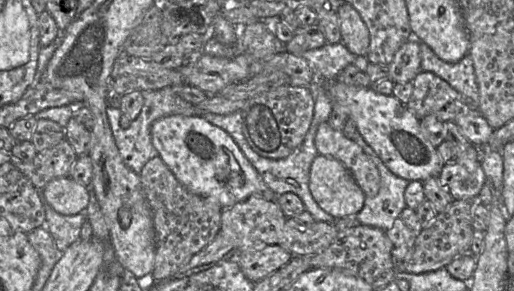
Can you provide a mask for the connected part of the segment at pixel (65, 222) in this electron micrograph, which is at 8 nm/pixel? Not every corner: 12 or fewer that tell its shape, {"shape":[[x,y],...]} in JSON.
{"shape":[[44,200],[43,227],[64,253],[80,239],[86,213],[62,215]]}

